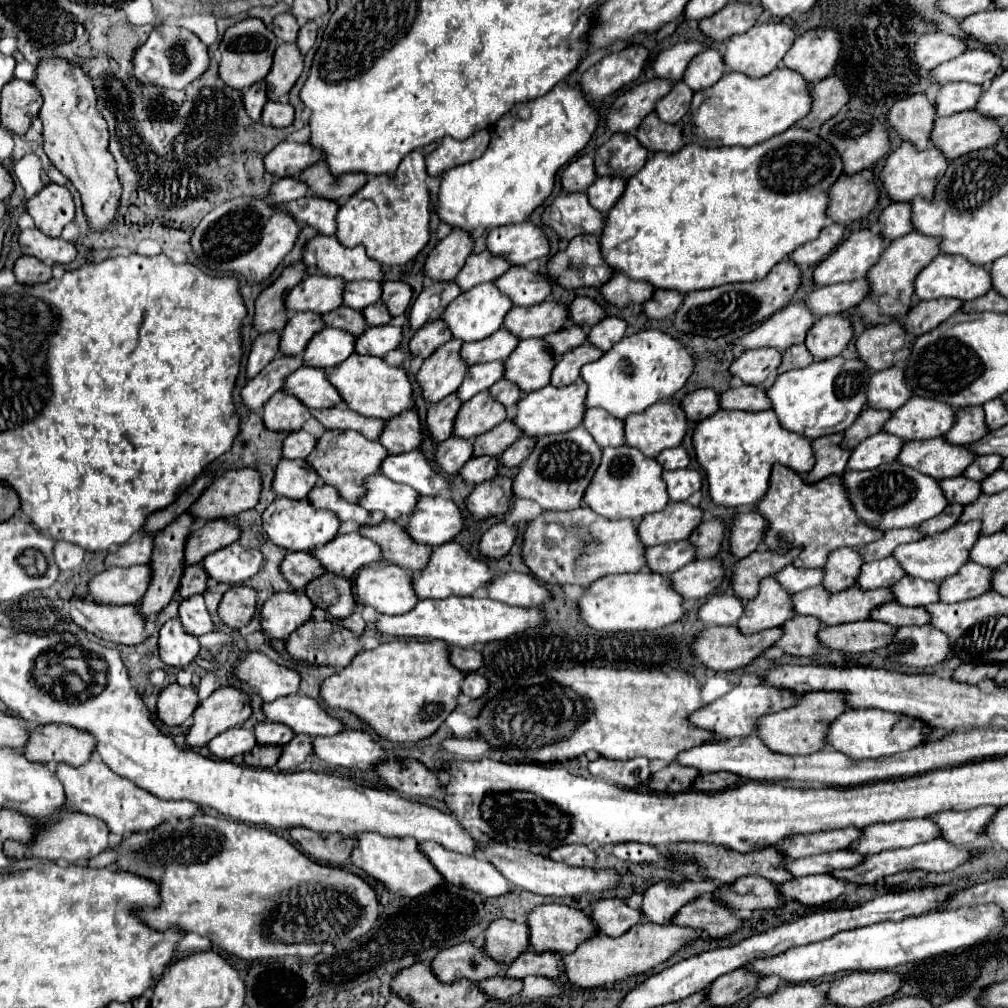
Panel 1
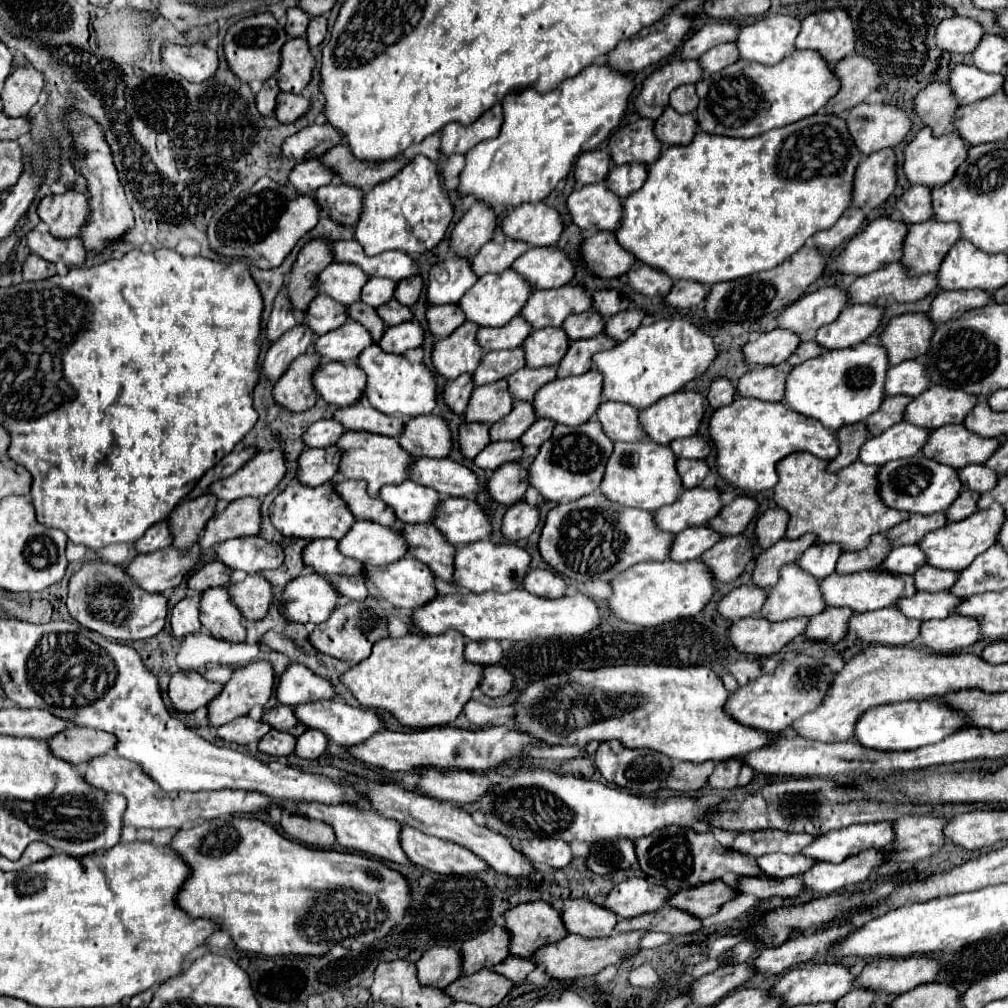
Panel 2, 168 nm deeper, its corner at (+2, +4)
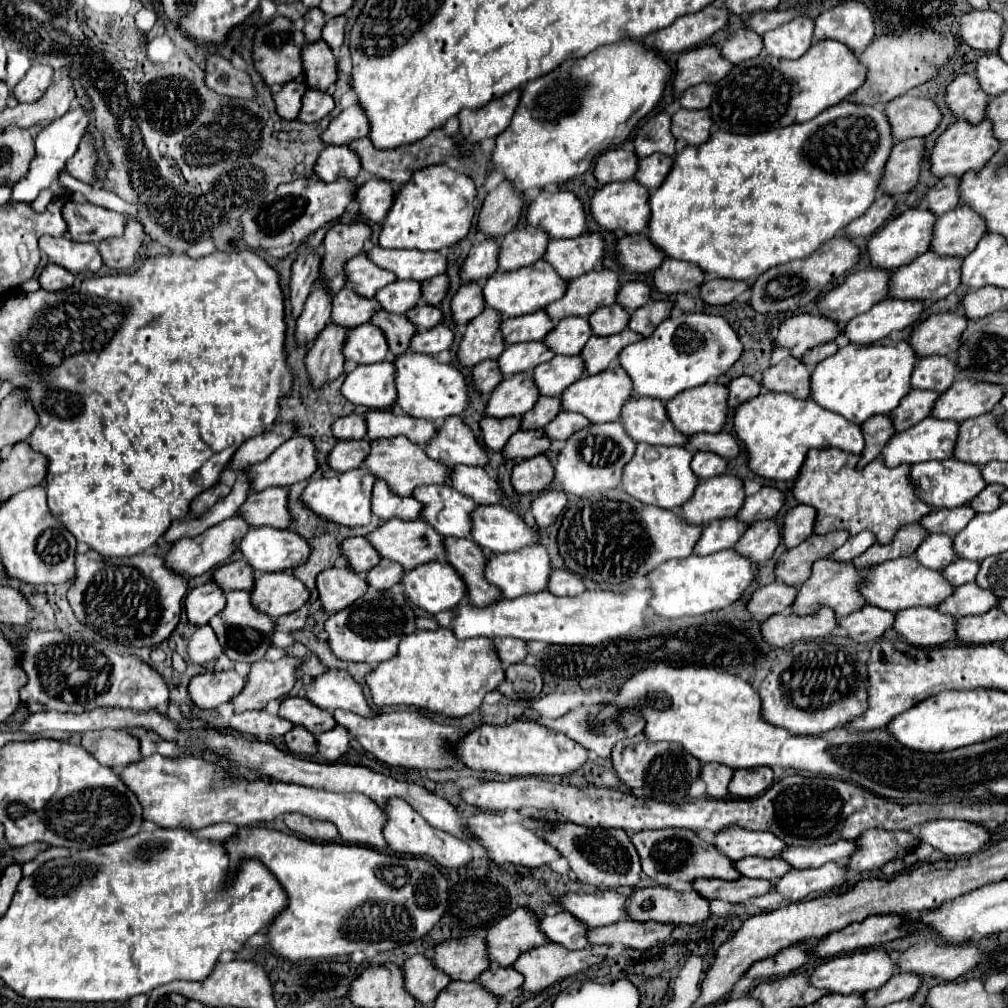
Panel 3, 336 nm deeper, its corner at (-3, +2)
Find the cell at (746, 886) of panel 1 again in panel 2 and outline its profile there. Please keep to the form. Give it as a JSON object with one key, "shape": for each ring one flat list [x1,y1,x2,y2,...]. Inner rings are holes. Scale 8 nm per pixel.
{"shape":[[715,880,709,884,699,884,699,886,687,888,687,890,679,890,669,896,667,904,671,908,693,914,695,918,705,918,705,916,717,914,721,904,735,896,737,896,737,892,733,886,727,886,721,880]]}

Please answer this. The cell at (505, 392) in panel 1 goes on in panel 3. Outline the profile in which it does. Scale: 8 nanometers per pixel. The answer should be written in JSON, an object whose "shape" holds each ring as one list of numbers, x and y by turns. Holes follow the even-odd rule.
{"shape":[[554,356,534,370,534,386,542,396,558,398,562,390,582,378,582,358,578,356]]}

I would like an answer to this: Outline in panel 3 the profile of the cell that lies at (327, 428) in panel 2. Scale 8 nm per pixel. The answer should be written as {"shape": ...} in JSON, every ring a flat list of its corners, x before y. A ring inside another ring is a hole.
{"shape":[[362,414,338,418,332,424,332,434,336,440,362,440,366,436,366,424,362,422]]}

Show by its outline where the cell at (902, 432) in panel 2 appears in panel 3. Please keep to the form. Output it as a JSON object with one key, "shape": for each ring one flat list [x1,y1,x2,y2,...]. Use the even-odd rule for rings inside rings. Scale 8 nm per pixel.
{"shape":[[928,416,910,430,894,434,880,456,890,468,926,460,946,460,952,456,956,436,958,422,946,422]]}

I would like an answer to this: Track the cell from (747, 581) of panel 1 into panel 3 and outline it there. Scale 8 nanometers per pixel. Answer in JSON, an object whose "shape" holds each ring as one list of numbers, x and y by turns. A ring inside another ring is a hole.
{"shape":[[836,530,824,536,808,536,802,544,786,550,780,556,774,568,776,580,782,580,788,586,800,586,810,576,812,562,818,558,828,558,838,546,842,546,842,542,846,542,846,538,848,534,844,530]]}

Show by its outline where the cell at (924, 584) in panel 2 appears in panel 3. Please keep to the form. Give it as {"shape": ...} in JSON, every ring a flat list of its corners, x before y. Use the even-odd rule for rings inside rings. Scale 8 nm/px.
{"shape":[[954,560,950,566,946,566,942,570,942,576,950,582,950,586,962,586,968,582,974,582,976,574,978,574,980,564,974,562,962,562,962,560]]}

